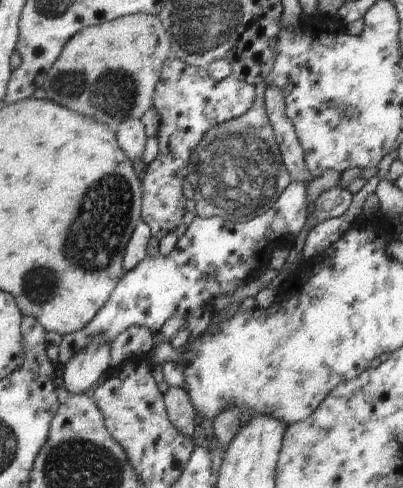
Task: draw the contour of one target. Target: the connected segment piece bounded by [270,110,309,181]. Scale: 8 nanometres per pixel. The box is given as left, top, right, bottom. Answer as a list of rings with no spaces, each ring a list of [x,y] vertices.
[[[274,110],[270,114],[274,137],[282,161],[290,174],[292,181],[309,179],[309,172],[305,166],[304,150],[298,141],[296,132],[290,120],[282,114],[282,110]]]

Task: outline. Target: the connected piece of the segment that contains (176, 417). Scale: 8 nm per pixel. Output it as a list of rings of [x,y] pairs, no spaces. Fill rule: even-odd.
[[[170,386],[163,394],[163,400],[169,420],[175,428],[186,437],[192,437],[194,428],[196,428],[196,410],[185,388]]]

